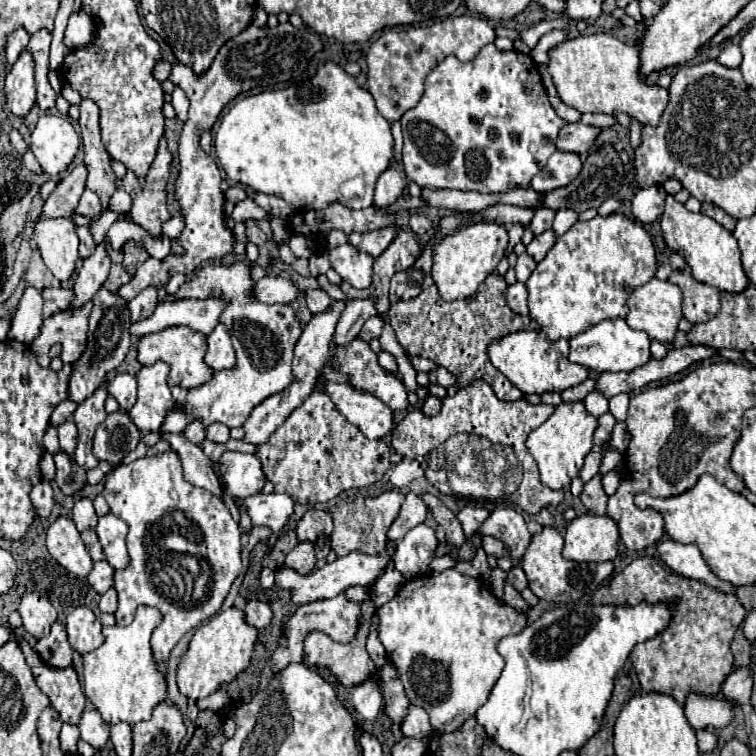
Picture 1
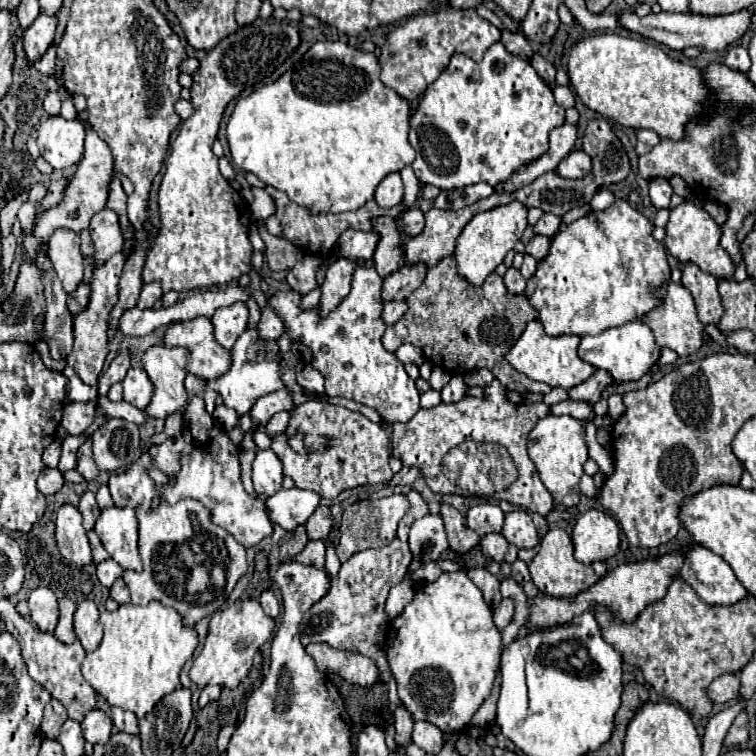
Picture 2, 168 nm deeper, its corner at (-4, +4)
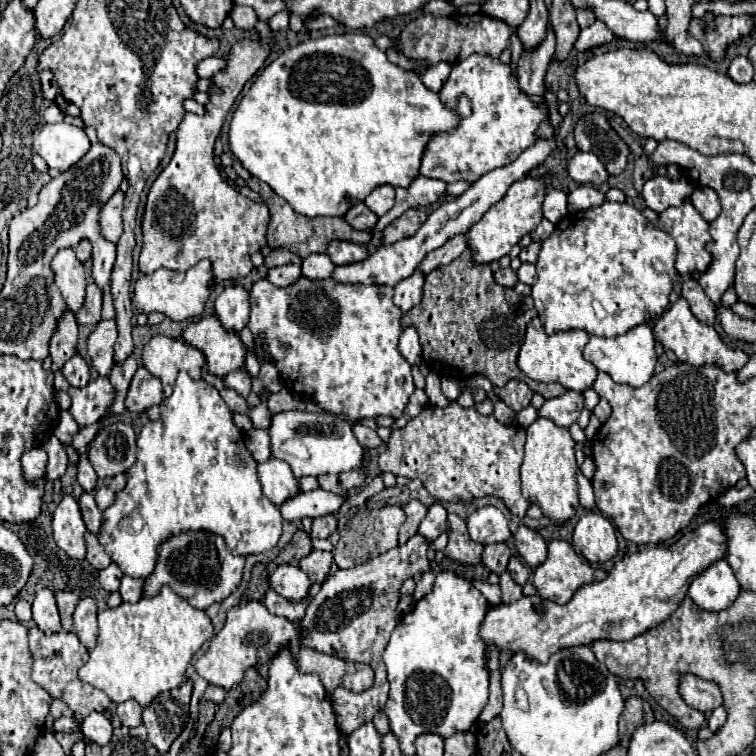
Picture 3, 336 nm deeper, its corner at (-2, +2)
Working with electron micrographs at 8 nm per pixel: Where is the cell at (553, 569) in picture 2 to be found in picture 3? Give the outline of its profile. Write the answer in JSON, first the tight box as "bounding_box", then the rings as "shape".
{"bounding_box":[533,540,595,604],"shape":[[[565,540],[549,542],[547,560],[533,572],[537,592],[557,604],[567,604],[583,584],[593,580],[595,568]]]}

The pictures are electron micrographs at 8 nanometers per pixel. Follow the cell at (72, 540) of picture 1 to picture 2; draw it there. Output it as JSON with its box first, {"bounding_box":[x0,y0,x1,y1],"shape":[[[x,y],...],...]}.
{"bounding_box":[55,504,91,566],"shape":[[[65,504],[57,510],[57,518],[55,518],[57,530],[55,530],[55,538],[57,538],[57,548],[61,552],[61,556],[69,562],[75,562],[79,566],[83,564],[91,564],[91,546],[85,534],[85,528],[81,524],[81,514],[75,506]]]}

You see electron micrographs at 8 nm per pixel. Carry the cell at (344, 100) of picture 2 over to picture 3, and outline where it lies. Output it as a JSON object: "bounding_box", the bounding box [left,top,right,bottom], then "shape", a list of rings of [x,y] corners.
{"bounding_box":[229,34,471,216],"shape":[[[333,34],[333,36],[321,36],[321,38],[309,38],[289,50],[285,50],[277,60],[273,60],[261,74],[259,78],[253,82],[253,86],[249,88],[249,92],[241,98],[233,120],[231,120],[231,130],[229,130],[229,146],[233,156],[251,172],[251,176],[259,178],[261,182],[267,182],[281,198],[285,198],[291,208],[299,214],[305,216],[343,216],[353,204],[363,202],[371,190],[375,190],[377,186],[389,184],[389,186],[411,186],[411,182],[417,178],[419,174],[419,164],[421,164],[421,156],[423,150],[429,142],[429,138],[433,134],[441,134],[441,132],[453,132],[461,118],[469,116],[471,112],[471,104],[467,96],[459,96],[457,98],[457,108],[449,108],[441,102],[439,92],[429,90],[423,82],[421,82],[421,74],[413,72],[413,70],[403,70],[395,64],[391,64],[387,60],[387,54],[383,50],[379,50],[373,42],[371,36],[367,34]]]}

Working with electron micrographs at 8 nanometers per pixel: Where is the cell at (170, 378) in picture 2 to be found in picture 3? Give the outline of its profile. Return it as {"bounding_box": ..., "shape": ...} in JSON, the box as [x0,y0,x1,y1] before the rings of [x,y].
{"bounding_box":[143,334,205,396],"shape":[[[157,334],[143,346],[143,366],[163,382],[165,396],[169,396],[181,370],[189,372],[195,380],[201,378],[205,354],[181,338]]]}

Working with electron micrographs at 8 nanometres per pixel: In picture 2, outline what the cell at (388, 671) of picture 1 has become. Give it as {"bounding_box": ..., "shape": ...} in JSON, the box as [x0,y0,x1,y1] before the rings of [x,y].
{"bounding_box":[395,706,413,744],"shape":[[[397,706],[395,710],[395,742],[397,744],[409,744],[411,742],[411,730],[413,730],[413,718],[407,708]]]}

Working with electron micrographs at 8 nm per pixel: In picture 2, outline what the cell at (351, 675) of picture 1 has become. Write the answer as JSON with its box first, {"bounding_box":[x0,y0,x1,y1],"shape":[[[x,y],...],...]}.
{"bounding_box":[305,642,379,688],"shape":[[[321,642],[309,644],[305,650],[315,660],[317,668],[321,672],[339,674],[347,682],[363,686],[363,688],[369,688],[371,684],[375,684],[379,680],[377,664],[359,652],[337,650],[333,646],[321,644]]]}

